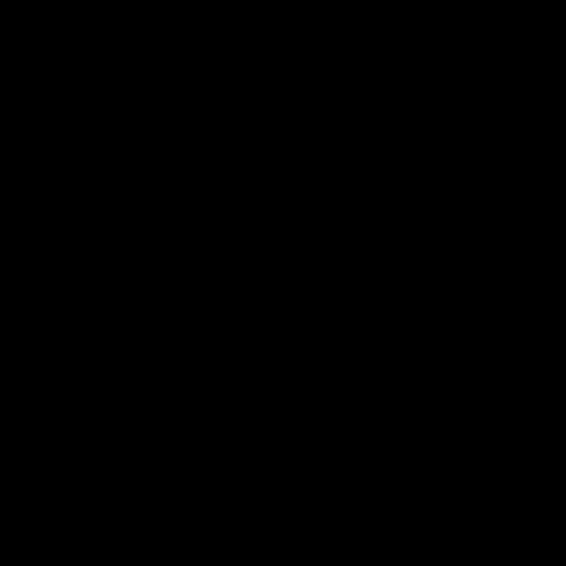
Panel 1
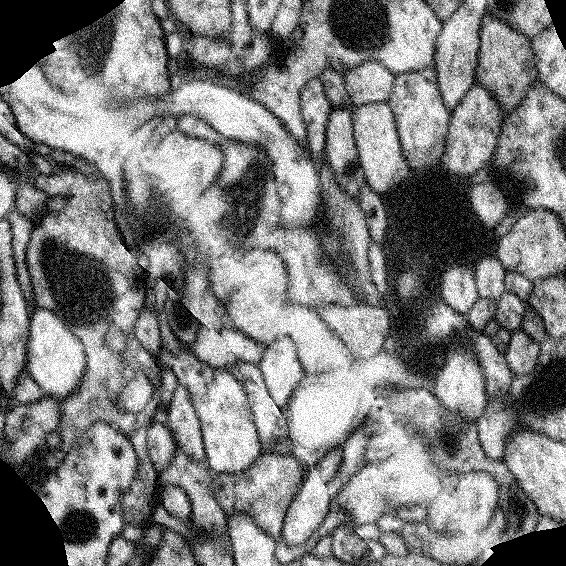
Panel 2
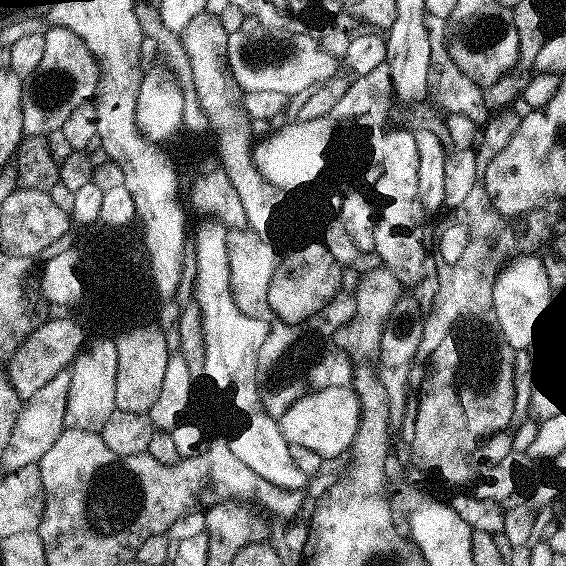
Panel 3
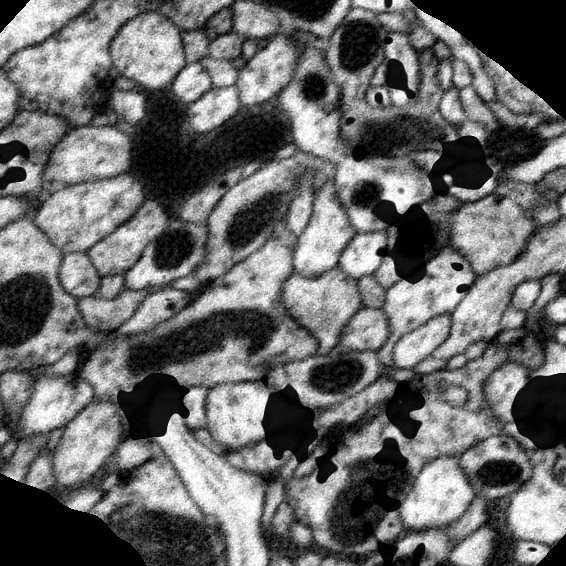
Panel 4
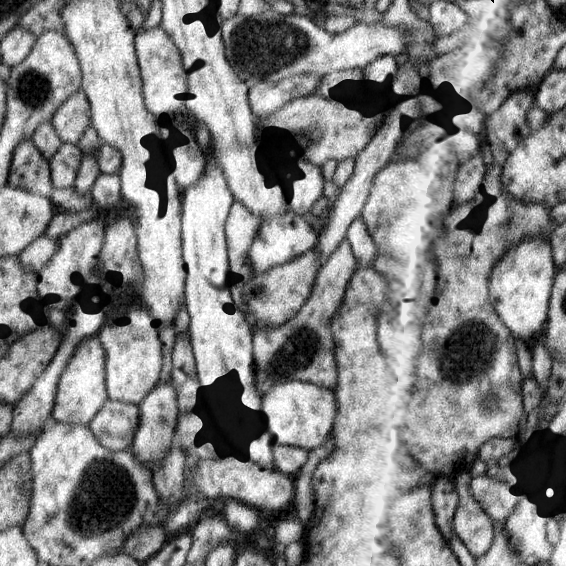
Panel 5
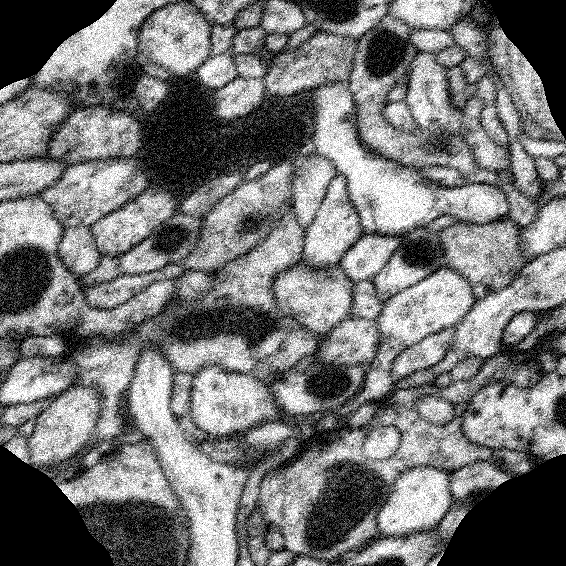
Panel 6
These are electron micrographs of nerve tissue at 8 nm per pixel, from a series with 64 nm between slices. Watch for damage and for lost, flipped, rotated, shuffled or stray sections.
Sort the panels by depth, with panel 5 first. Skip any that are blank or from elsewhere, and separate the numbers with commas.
5, 3, 2, 6, 4

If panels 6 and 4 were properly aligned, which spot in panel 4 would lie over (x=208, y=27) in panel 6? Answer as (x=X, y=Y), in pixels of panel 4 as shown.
(x=180, y=38)

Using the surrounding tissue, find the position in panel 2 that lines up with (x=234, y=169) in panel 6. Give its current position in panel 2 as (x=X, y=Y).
(x=392, y=259)

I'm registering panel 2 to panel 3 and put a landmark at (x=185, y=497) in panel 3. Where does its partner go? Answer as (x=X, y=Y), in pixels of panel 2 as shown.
(x=292, y=44)

